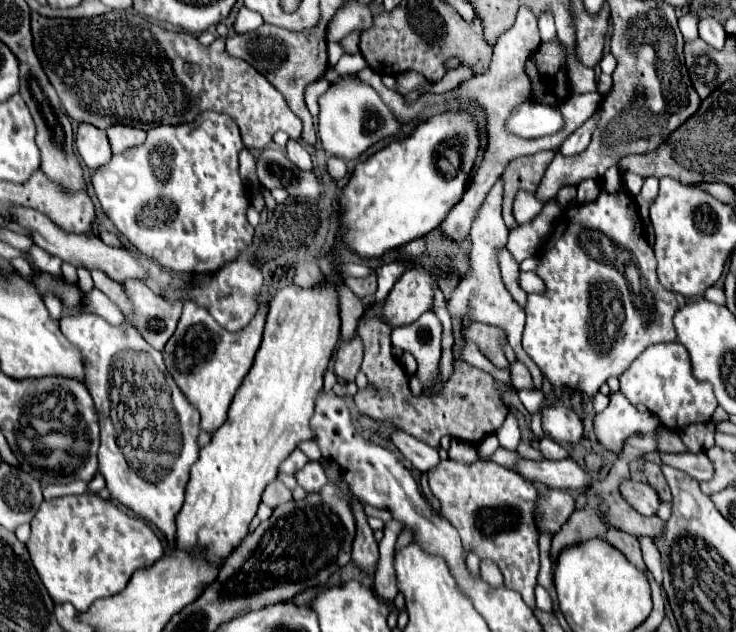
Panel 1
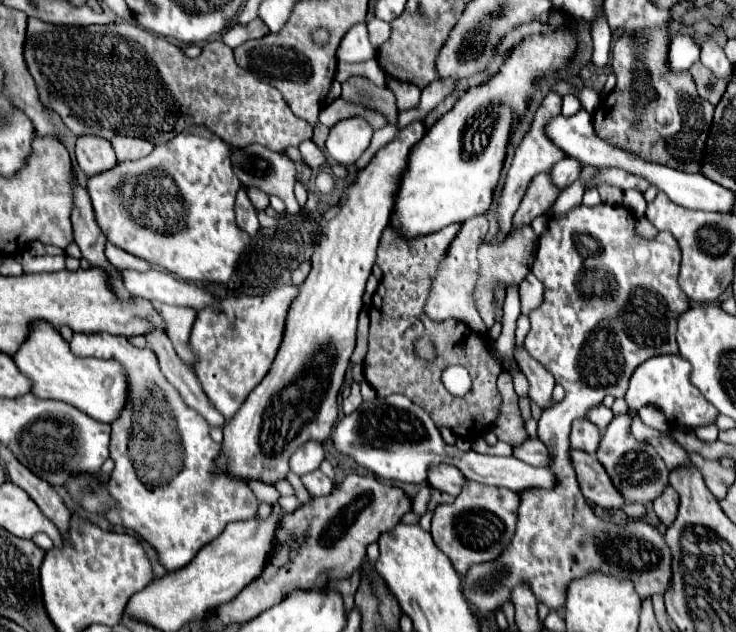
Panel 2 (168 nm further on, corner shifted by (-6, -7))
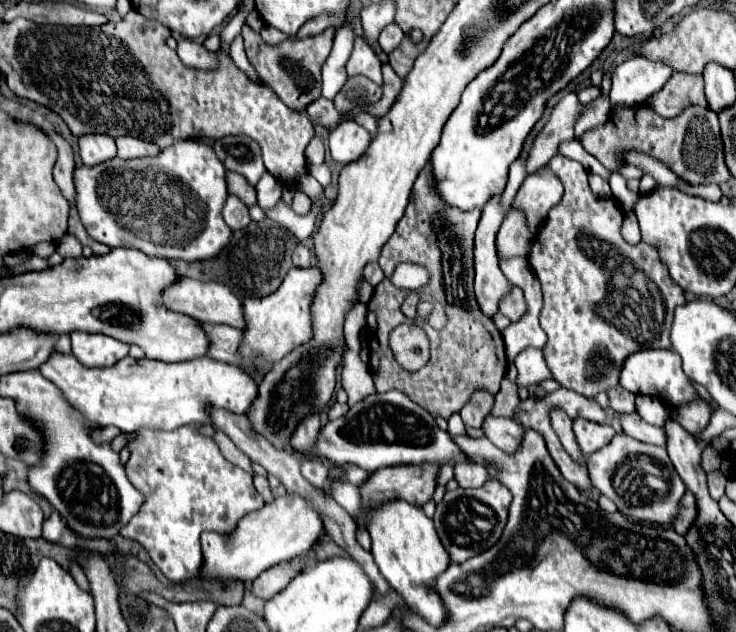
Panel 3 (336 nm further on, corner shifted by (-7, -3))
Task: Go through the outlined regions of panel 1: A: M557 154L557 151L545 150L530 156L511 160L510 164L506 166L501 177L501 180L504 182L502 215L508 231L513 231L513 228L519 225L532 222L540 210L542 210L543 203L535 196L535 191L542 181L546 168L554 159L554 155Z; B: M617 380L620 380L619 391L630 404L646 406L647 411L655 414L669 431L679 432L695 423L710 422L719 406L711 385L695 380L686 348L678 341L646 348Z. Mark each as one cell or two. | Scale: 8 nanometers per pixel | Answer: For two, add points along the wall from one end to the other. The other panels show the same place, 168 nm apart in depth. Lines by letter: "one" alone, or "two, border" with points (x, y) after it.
A: two, border (534, 193), (532, 191), (520, 190), (514, 196), (512, 214), (519, 224)
B: one

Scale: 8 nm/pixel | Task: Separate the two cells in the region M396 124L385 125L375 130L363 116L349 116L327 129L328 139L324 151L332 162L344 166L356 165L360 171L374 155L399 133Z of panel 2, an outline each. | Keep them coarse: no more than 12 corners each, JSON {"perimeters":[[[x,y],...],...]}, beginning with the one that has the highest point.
{"perimeters":[[[363,116],[327,129],[323,149],[348,167],[368,149],[374,130]],[[396,124],[374,130],[368,149],[354,164],[360,171],[400,130]]]}

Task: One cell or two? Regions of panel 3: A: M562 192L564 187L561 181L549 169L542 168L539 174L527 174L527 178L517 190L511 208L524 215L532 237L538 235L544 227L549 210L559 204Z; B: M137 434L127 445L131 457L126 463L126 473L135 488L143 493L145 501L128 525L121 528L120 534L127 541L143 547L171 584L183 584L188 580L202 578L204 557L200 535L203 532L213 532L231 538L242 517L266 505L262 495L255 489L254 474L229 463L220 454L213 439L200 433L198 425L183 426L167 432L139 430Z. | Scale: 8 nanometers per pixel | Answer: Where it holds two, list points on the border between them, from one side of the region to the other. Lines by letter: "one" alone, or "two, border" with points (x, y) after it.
A: one
B: one

